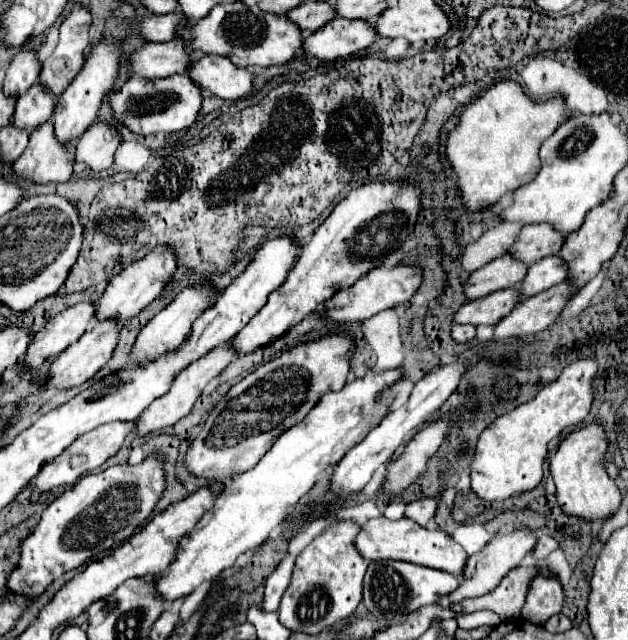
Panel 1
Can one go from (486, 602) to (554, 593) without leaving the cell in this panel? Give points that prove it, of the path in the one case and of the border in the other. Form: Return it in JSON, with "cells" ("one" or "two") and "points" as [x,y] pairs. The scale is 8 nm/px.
{"cells":"two","points":[[521,618],[521,610],[524,607],[526,601],[527,591],[531,579],[541,571]]}

